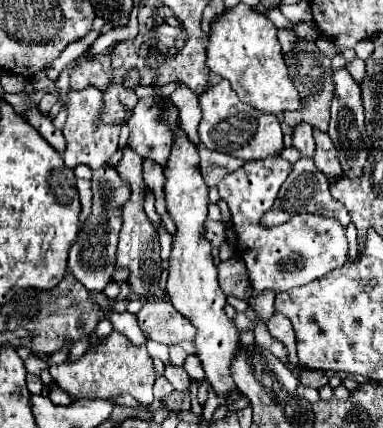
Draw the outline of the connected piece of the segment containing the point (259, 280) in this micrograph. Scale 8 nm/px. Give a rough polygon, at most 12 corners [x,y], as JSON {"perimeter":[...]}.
{"perimeter":[[251,160],[217,186],[259,292],[347,262],[345,228],[303,214],[259,224],[291,170]]}

